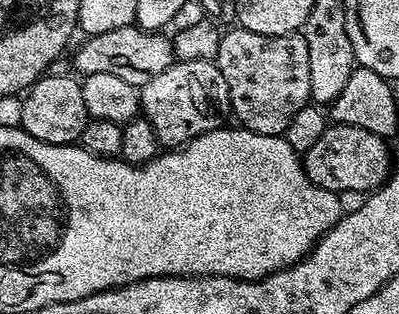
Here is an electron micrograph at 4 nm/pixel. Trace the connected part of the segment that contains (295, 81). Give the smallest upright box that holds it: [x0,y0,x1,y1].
[215,26,311,136]

